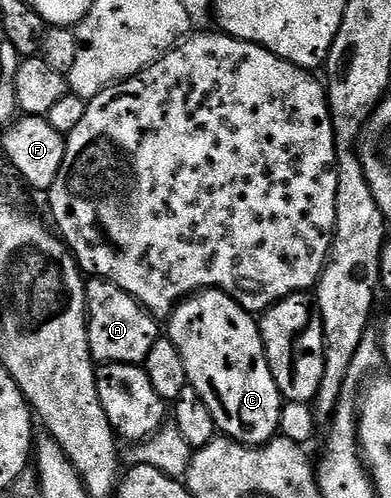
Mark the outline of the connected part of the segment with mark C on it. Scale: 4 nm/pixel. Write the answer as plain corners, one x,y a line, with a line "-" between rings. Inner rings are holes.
205,290
190,298
183,299
171,312
166,337
181,352
185,360
185,372
190,386
197,396
205,400
205,408
215,421
215,429
224,438
232,438
243,446
264,446
266,442
279,434
279,421
285,405
285,399
279,395
273,372
269,372
269,360
265,356
263,337
258,321
247,310
242,310
231,299
231,295
221,290

